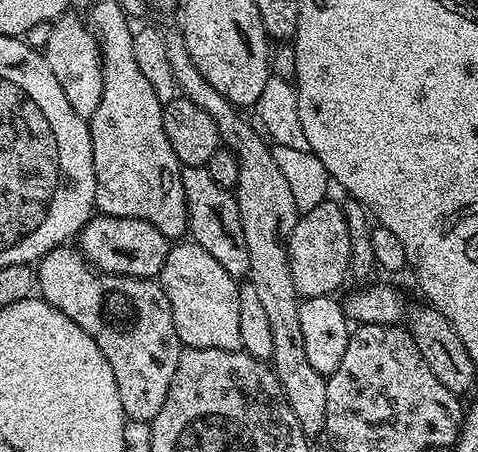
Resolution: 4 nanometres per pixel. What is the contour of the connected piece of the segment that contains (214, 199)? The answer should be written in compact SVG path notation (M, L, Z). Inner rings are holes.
M206 166L182 168L182 184L186 198L186 221L188 235L193 242L199 243L224 269L237 280L249 276L248 245L244 241L244 229L240 221L240 209L234 191L224 189L212 181L212 173Z

